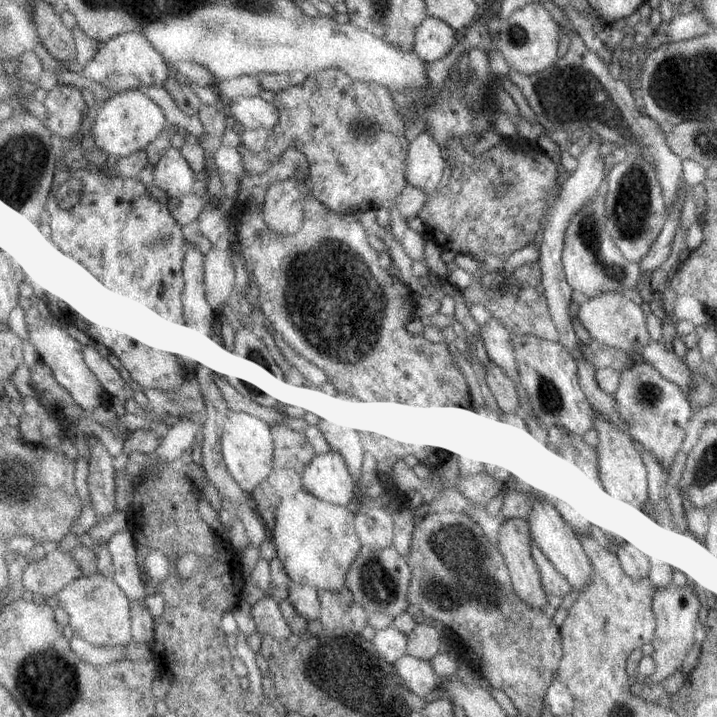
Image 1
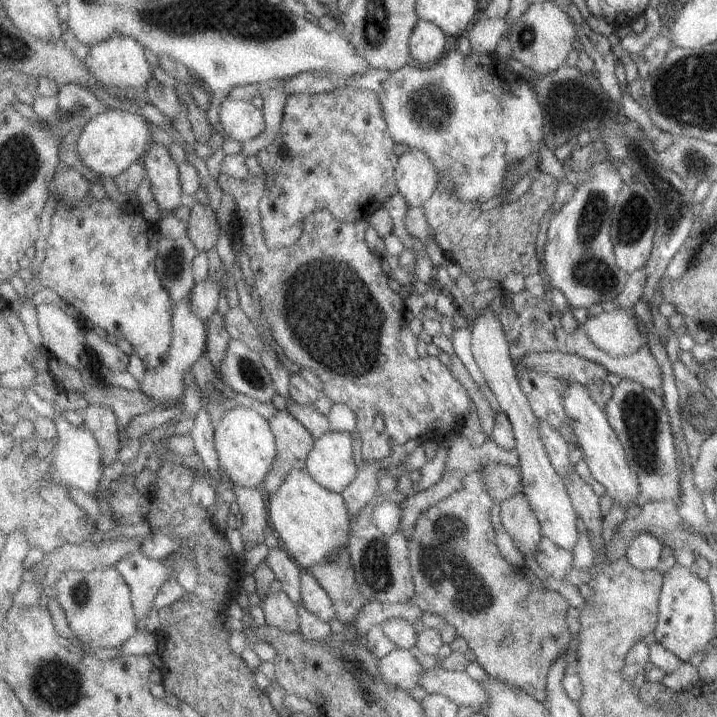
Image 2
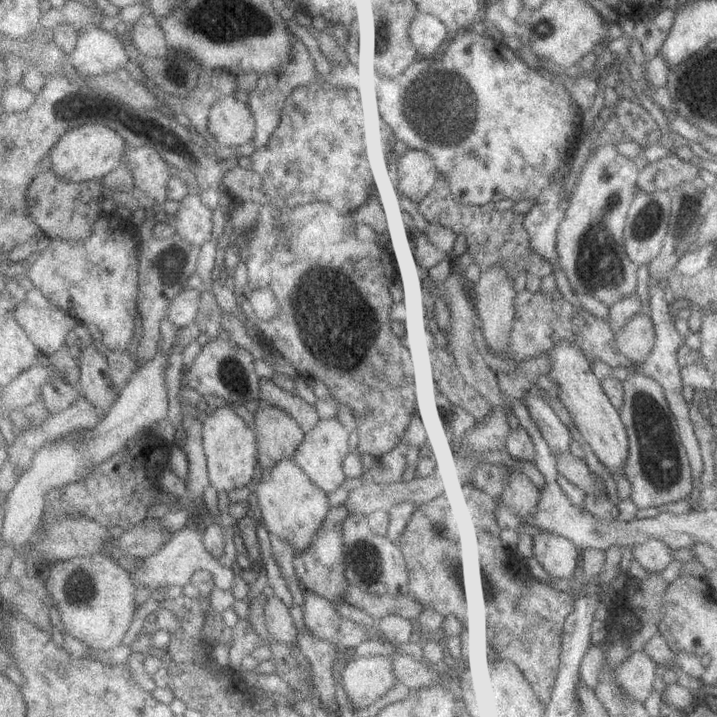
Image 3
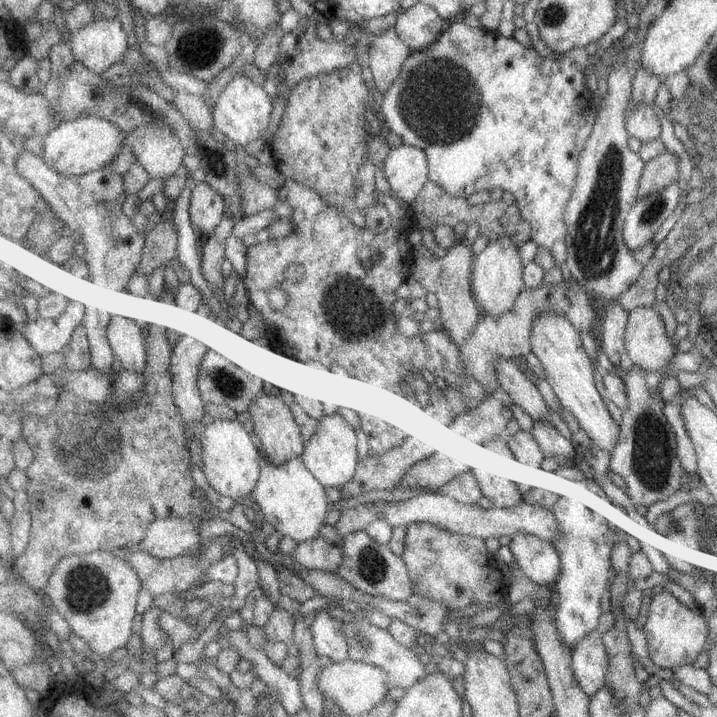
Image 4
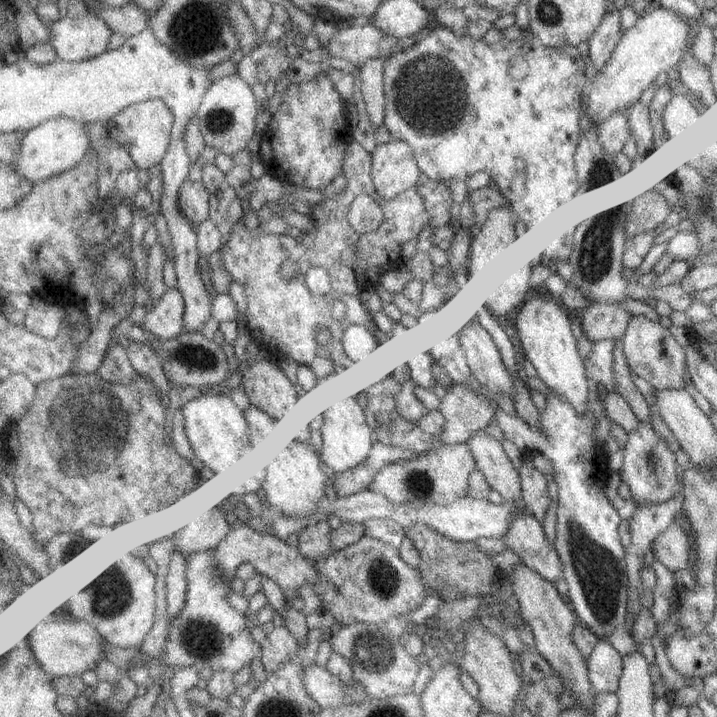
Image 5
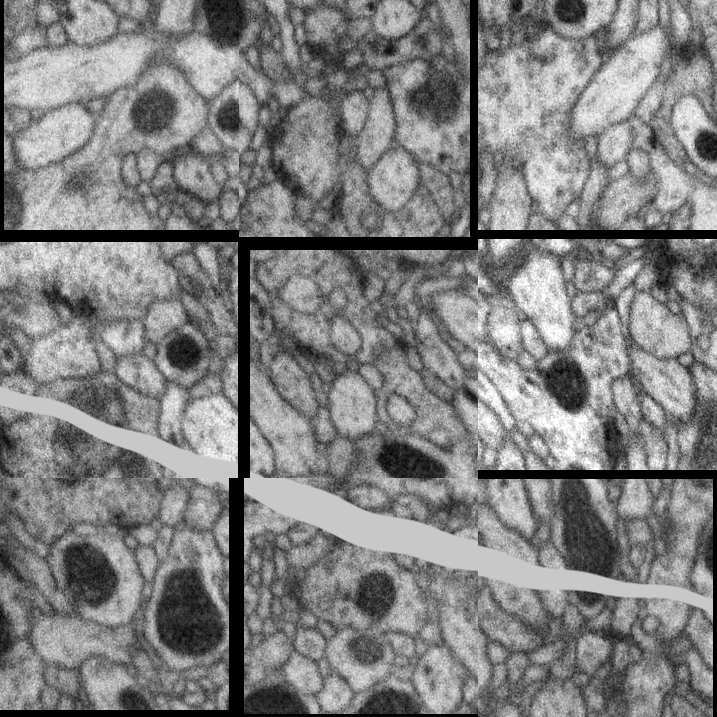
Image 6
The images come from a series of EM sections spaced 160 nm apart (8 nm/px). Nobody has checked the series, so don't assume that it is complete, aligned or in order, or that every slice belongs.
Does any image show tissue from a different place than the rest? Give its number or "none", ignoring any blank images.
none

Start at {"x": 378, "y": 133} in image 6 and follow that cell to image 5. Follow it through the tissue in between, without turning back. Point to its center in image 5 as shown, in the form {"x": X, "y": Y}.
{"x": 373, "y": 75}

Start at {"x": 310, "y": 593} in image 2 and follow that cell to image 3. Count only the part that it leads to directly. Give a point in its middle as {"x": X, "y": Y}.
{"x": 321, "y": 617}

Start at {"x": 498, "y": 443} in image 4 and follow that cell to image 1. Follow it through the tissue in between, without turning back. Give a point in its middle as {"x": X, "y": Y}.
{"x": 516, "y": 539}

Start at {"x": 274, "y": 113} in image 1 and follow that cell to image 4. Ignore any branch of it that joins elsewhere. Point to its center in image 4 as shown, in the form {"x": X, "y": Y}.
{"x": 244, "y": 111}

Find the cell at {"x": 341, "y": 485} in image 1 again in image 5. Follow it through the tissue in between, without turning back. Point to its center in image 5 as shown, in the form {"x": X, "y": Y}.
{"x": 346, "y": 436}

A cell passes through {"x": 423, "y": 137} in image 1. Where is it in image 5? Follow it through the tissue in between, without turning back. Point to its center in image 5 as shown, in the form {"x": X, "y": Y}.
{"x": 395, "y": 170}

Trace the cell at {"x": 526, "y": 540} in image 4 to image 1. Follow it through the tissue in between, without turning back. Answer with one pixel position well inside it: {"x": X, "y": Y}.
{"x": 556, "y": 584}

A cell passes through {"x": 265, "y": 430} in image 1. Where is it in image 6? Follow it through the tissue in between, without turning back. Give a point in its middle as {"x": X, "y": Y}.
{"x": 219, "y": 432}

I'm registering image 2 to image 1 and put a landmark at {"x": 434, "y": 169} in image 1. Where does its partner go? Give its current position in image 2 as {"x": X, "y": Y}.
{"x": 430, "y": 178}

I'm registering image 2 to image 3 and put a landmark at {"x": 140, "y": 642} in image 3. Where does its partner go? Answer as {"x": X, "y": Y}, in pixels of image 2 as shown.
{"x": 143, "y": 642}

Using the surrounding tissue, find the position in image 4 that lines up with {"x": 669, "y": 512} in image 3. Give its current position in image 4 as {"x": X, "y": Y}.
{"x": 661, "y": 510}

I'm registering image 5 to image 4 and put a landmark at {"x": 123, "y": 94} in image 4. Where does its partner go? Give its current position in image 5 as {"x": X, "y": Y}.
{"x": 112, "y": 89}

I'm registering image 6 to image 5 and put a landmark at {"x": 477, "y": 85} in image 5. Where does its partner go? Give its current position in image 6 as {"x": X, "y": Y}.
{"x": 486, "y": 82}

